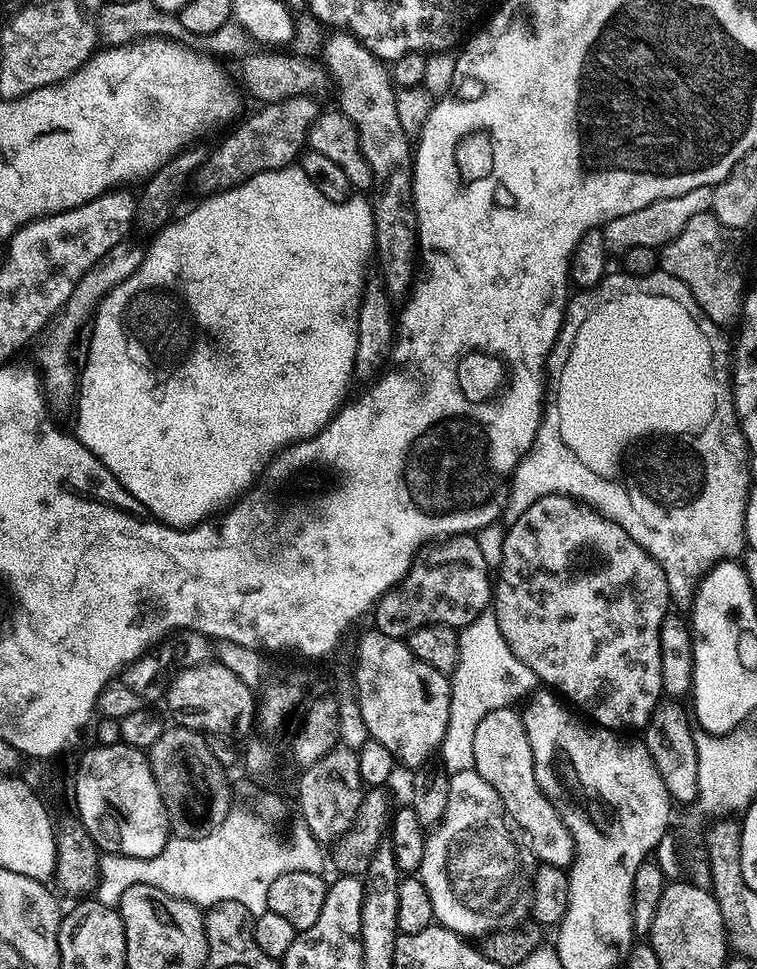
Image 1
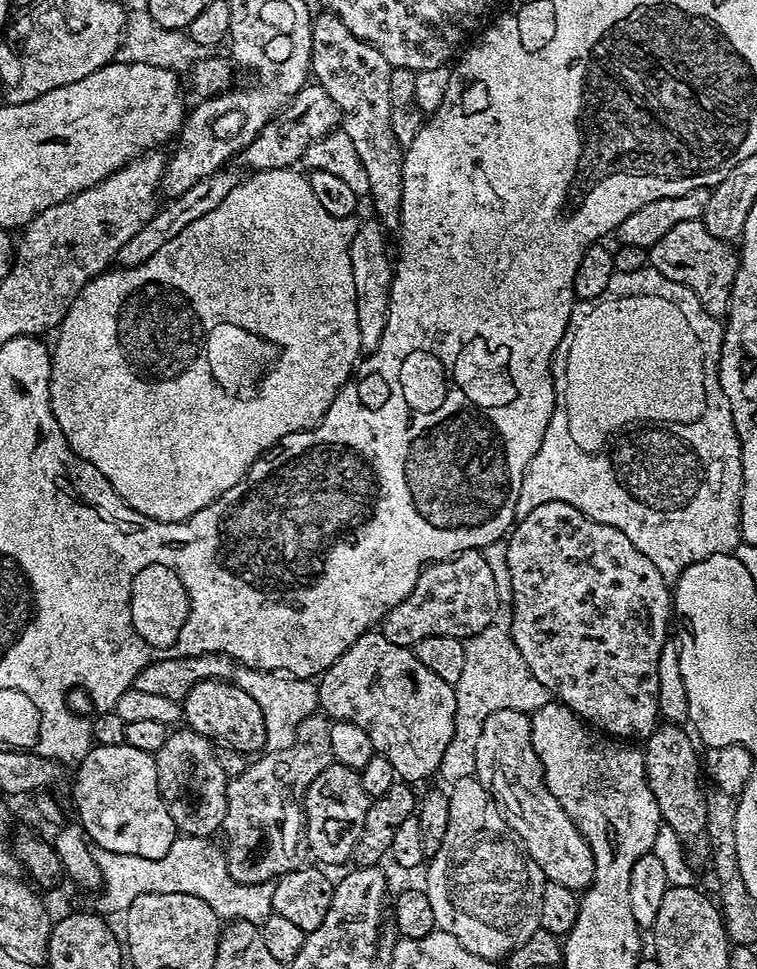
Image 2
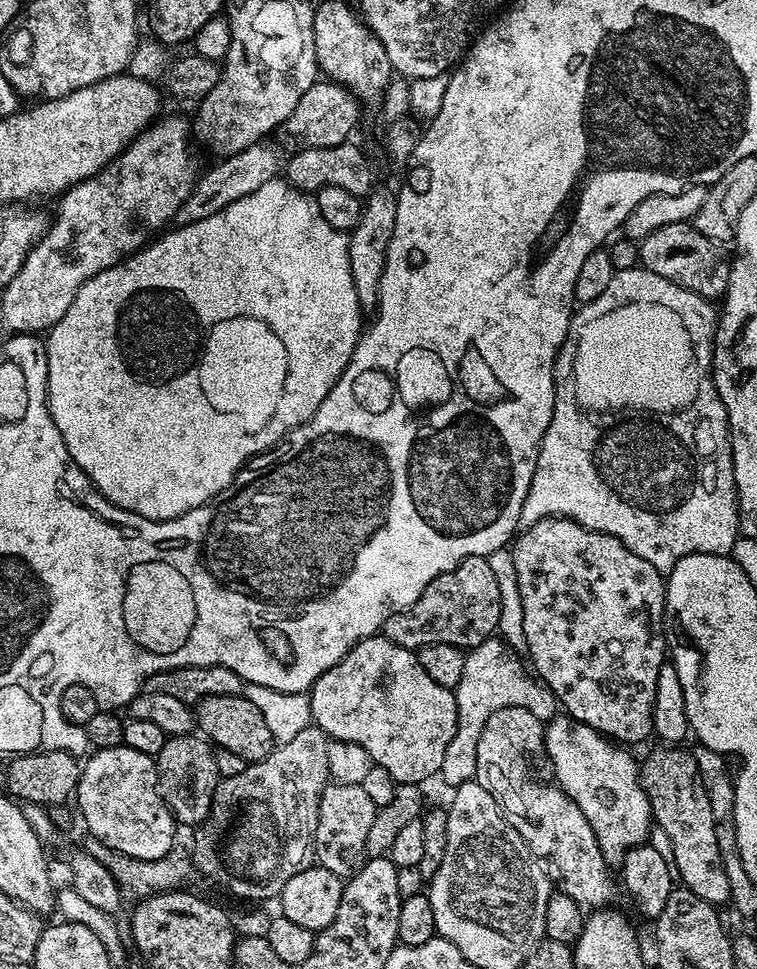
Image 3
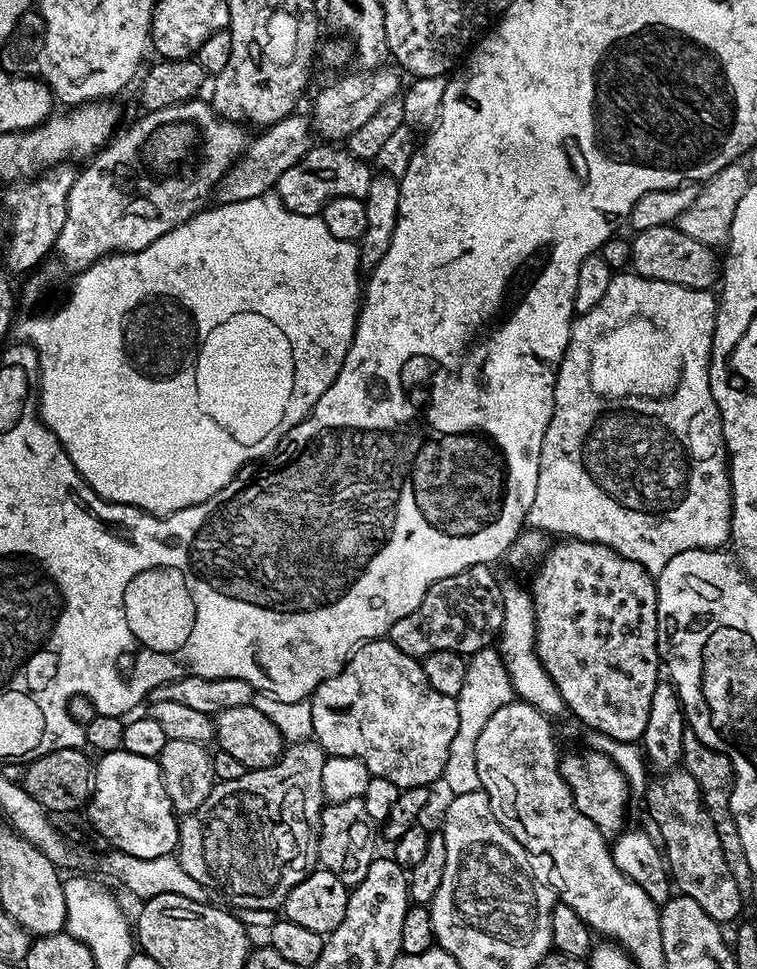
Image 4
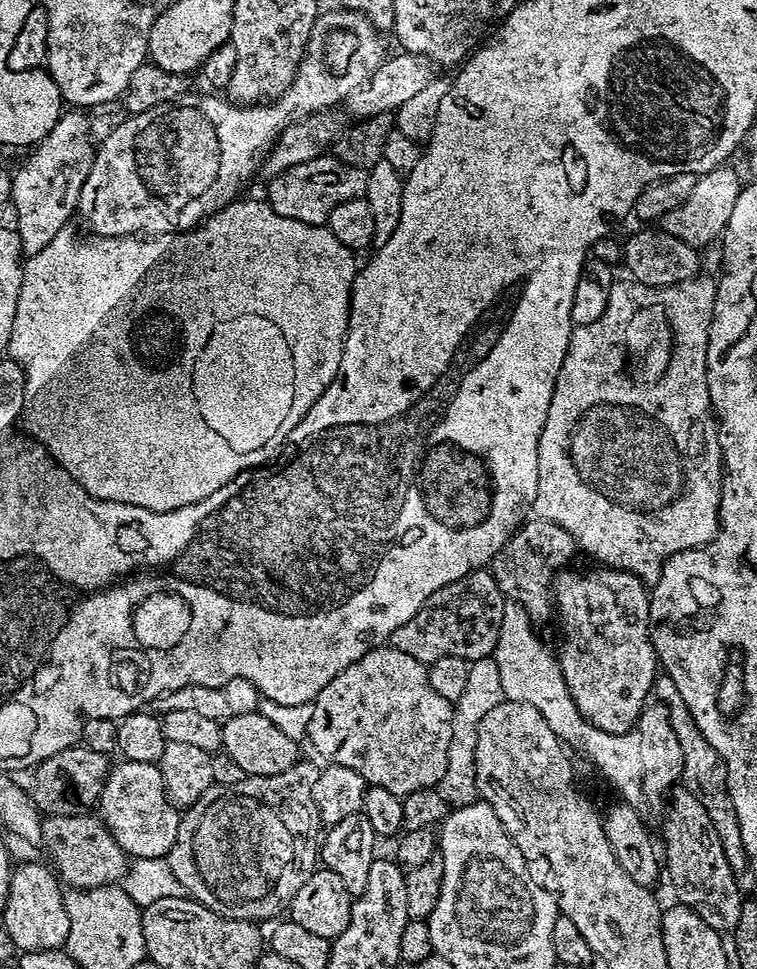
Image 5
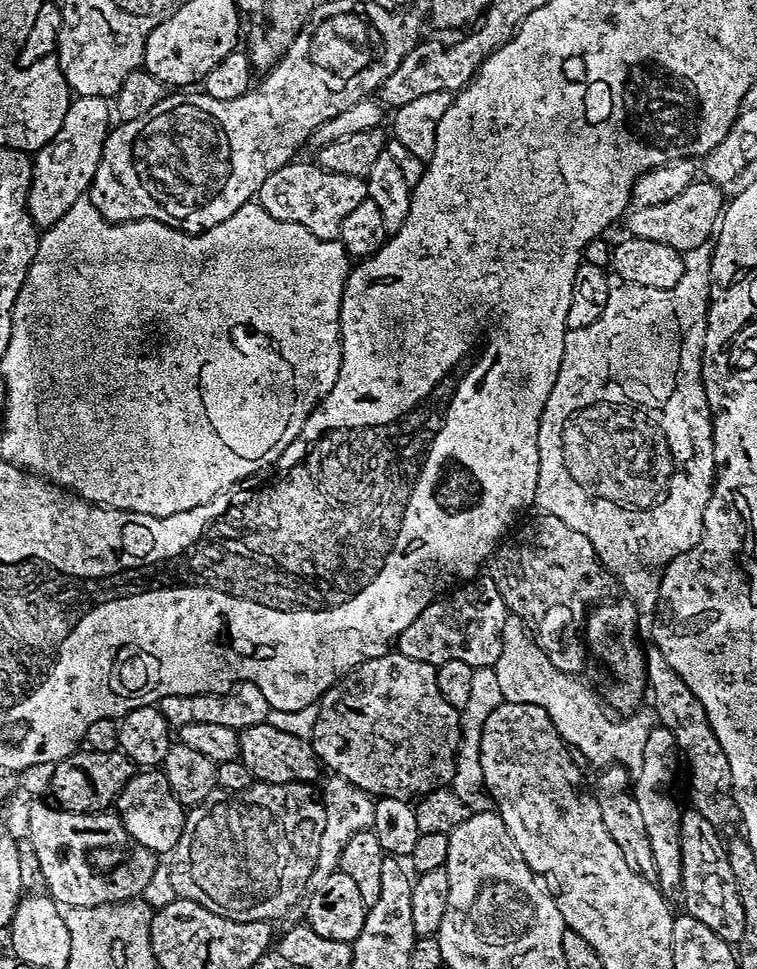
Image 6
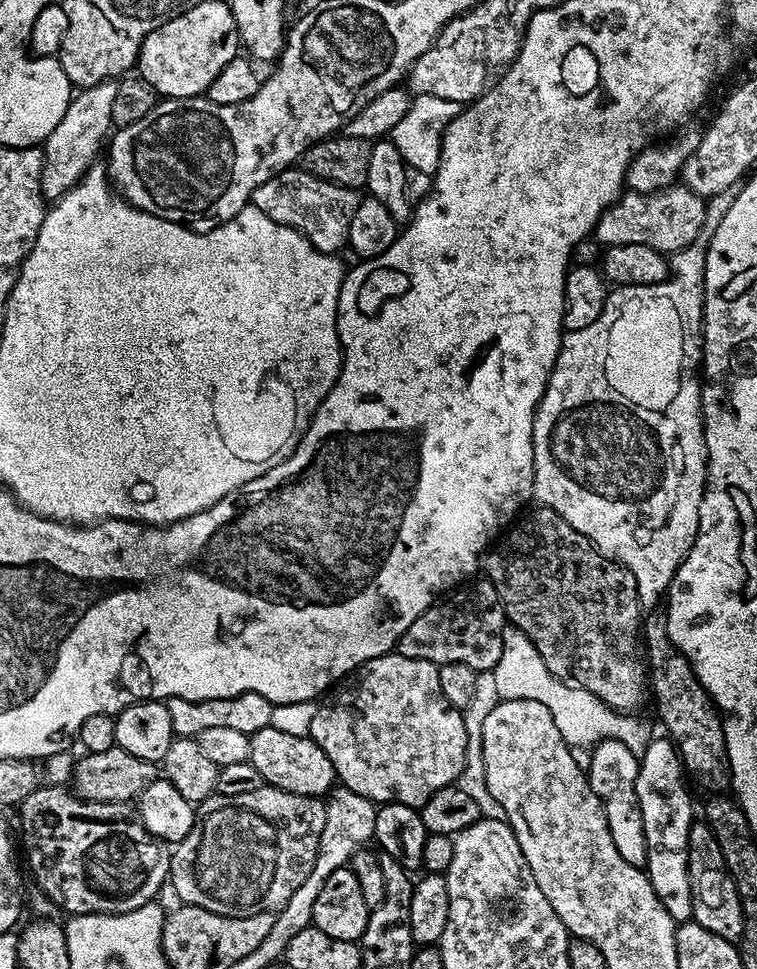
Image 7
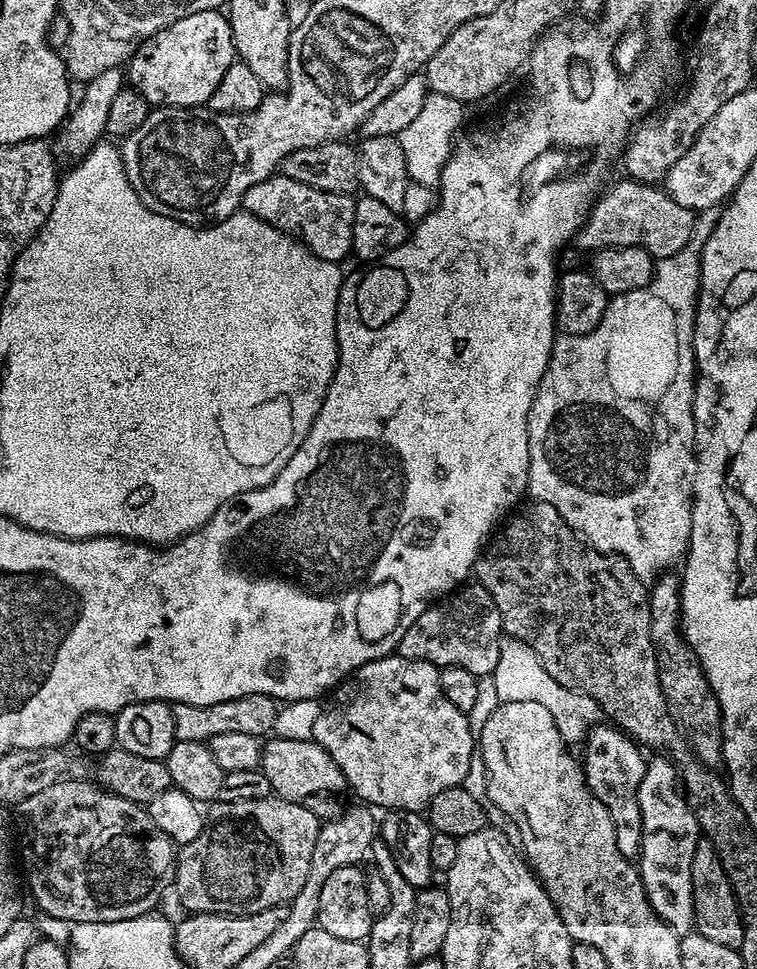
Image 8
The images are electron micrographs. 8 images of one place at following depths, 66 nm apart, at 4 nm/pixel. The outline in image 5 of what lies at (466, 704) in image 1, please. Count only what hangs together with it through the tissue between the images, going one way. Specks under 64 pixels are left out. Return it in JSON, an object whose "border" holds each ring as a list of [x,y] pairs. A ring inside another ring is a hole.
{"border":[[[495,659],[474,660],[470,663],[470,679],[466,682],[466,691],[454,706],[452,721],[452,741],[450,750],[446,754],[446,774],[442,774],[438,791],[448,801],[452,808],[461,808],[467,804],[477,803],[480,787],[476,781],[476,743],[478,730],[482,718],[494,710],[494,706],[503,704],[504,691],[502,690],[502,674],[498,674]]]}

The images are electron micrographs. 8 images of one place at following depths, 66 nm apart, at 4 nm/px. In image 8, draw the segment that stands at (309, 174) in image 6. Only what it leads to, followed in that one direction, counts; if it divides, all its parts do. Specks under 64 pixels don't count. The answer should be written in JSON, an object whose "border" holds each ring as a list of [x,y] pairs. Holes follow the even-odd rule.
{"border":[[[273,174],[267,176],[262,182],[250,186],[250,190],[246,190],[242,208],[251,216],[257,216],[270,226],[282,230],[287,236],[296,237],[318,258],[344,262],[344,259],[352,252],[352,227],[354,226],[356,200],[351,195],[318,190],[314,186],[306,186],[302,182],[294,182],[294,178],[286,178],[283,174]]]}

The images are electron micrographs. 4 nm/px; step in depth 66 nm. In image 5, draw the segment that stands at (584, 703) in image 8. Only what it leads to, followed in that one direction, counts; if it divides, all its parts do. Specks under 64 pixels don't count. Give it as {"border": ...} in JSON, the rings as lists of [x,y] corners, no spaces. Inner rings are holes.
{"border":[[[505,599],[502,626],[498,630],[498,642],[494,653],[498,674],[502,674],[504,699],[534,706],[534,710],[538,710],[538,714],[546,718],[546,726],[554,730],[561,744],[567,746],[573,753],[581,752],[611,782],[613,788],[620,793],[619,799],[623,803],[630,805],[636,813],[647,815],[652,800],[642,782],[642,753],[635,731],[615,736],[606,734],[606,730],[598,730],[598,726],[591,724],[578,710],[562,678],[559,659],[544,649],[544,644],[536,637],[535,631],[537,632],[537,629],[524,607],[518,602]]]}

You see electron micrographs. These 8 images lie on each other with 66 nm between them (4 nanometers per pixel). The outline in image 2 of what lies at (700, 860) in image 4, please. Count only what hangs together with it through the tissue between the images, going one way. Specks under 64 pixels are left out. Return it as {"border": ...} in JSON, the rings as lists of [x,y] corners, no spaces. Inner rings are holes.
{"border":[[[661,723],[646,737],[642,744],[644,769],[648,785],[658,802],[661,821],[673,828],[673,832],[690,849],[693,861],[709,859],[708,833],[706,832],[706,792],[700,789],[702,760],[696,757],[697,745],[693,737],[678,724]]]}

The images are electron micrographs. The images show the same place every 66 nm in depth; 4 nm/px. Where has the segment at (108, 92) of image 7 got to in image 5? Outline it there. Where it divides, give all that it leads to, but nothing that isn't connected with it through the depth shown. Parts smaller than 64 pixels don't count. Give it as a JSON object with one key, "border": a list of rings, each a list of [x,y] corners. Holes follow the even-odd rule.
{"border":[[[80,110],[68,111],[61,115],[46,139],[27,153],[24,168],[12,172],[10,204],[20,215],[14,228],[20,233],[20,246],[25,257],[38,254],[38,250],[54,242],[58,230],[69,227],[71,220],[68,219],[77,215],[82,186],[94,166],[97,145],[94,140],[92,144],[92,136],[88,133],[88,120],[84,117],[87,115]]]}

